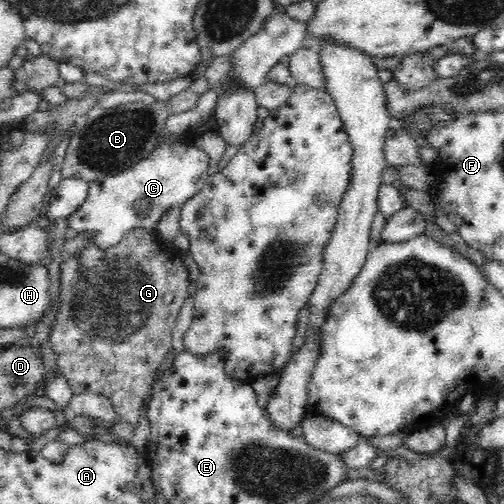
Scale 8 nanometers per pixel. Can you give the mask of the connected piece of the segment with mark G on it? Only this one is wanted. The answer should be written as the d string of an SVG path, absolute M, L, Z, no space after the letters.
M134 227L120 243L116 246L109 246L108 249L100 249L100 246L96 246L95 236L69 236L61 250L61 259L60 297L62 298L62 308L56 317L57 323L53 326L50 337L53 348L60 357L58 358L59 374L69 384L76 396L78 394L101 394L107 398L112 403L112 408L117 412L119 420L127 422L136 430L140 426L142 410L149 403L154 383L157 381L154 379L157 376L157 369L160 367L165 354L172 349L172 328L174 328L178 313L189 295L192 280L189 269L184 263L184 252L174 244L164 244L154 232L149 232L142 227Z

